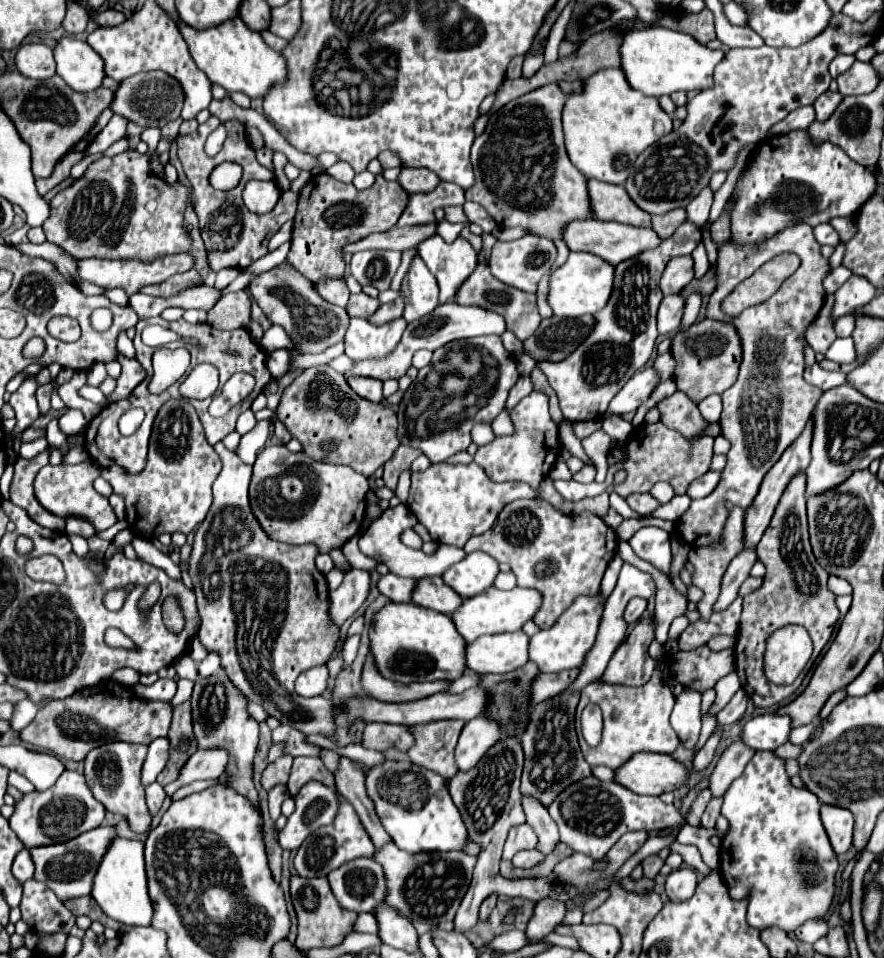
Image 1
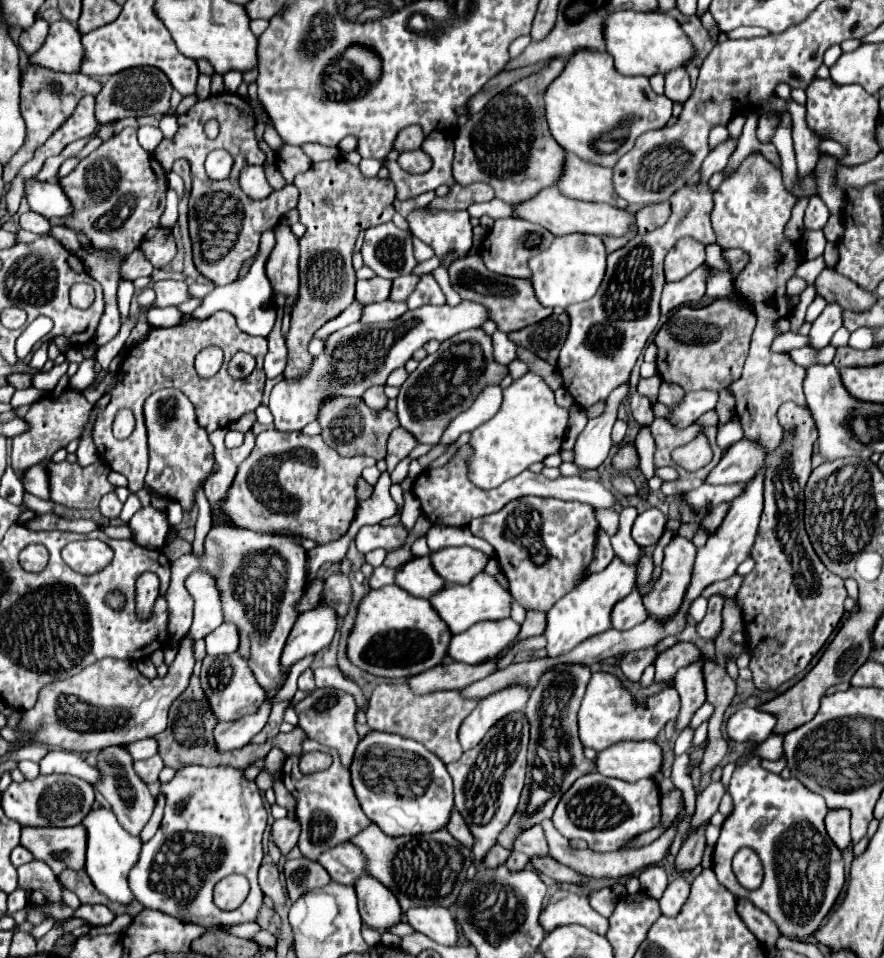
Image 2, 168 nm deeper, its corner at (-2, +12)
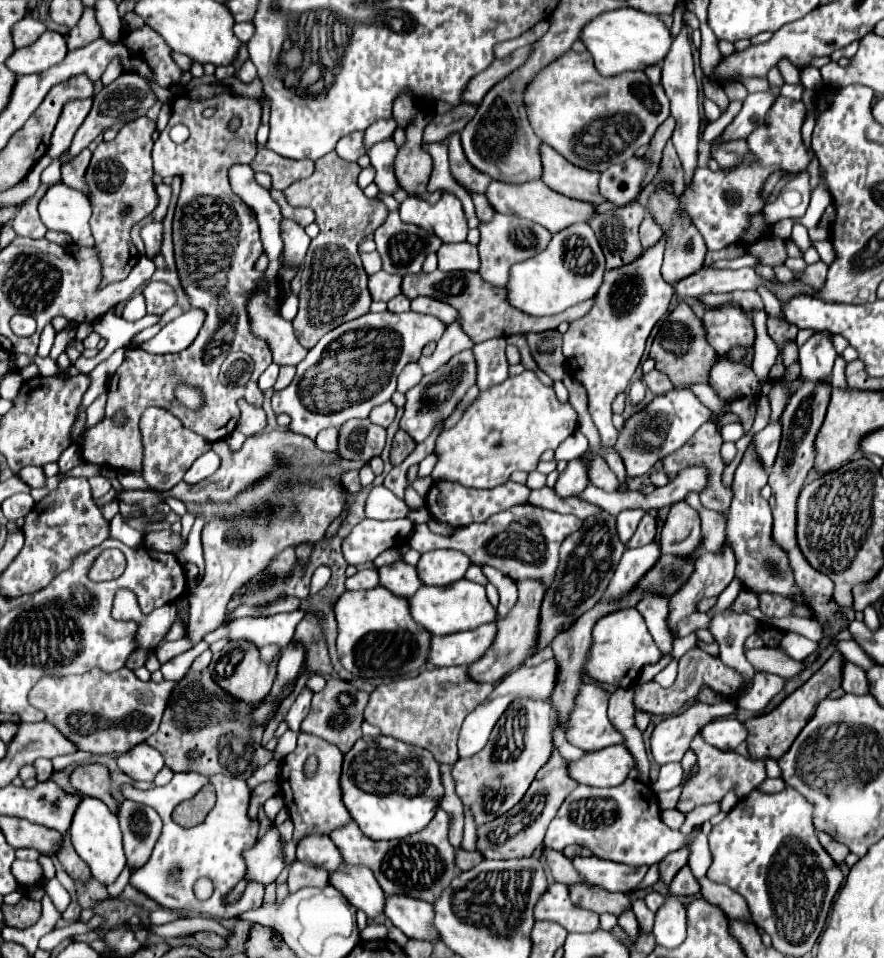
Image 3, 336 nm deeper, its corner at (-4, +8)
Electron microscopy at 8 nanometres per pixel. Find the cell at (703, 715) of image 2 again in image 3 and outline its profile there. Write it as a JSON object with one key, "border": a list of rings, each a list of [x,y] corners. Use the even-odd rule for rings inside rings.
{"border":[[[698,732],[690,744],[690,748],[696,752],[698,756],[698,774],[684,786],[682,790],[682,796],[680,796],[680,802],[678,802],[678,810],[688,814],[694,806],[700,806],[700,804],[708,804],[708,802],[716,802],[716,800],[722,800],[724,794],[736,784],[736,792],[738,792],[738,798],[744,798],[752,788],[760,786],[764,780],[766,780],[766,768],[764,768],[764,762],[762,760],[752,760],[752,758],[746,758],[742,756],[740,752],[736,750],[730,750],[730,752],[722,752],[718,748],[710,748],[710,744],[706,744],[706,740],[702,740],[702,734]]]}

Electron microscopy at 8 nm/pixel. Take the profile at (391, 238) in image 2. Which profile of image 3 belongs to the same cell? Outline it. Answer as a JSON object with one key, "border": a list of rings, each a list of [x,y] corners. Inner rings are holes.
{"border":[[[390,212],[386,222],[374,232],[374,242],[376,242],[376,252],[382,258],[382,270],[390,272],[390,274],[398,274],[398,276],[406,276],[406,274],[418,274],[422,272],[422,262],[430,252],[436,252],[440,248],[440,240],[430,234],[424,232],[418,226],[412,224],[404,224],[398,216],[398,212]]]}

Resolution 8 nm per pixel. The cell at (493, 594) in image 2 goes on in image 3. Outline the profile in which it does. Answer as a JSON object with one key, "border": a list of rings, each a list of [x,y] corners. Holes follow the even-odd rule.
{"border":[[[466,578],[446,586],[446,588],[434,588],[434,586],[422,586],[412,598],[410,598],[410,612],[412,618],[422,624],[428,632],[434,636],[446,636],[450,632],[464,632],[470,628],[478,628],[486,622],[496,622],[498,612],[488,602],[486,590],[482,584],[470,582]]]}

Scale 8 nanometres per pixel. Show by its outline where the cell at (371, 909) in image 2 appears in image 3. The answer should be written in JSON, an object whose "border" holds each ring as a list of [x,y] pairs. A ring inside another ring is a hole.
{"border":[[[342,864],[332,876],[330,884],[336,886],[352,906],[362,910],[370,920],[382,916],[382,908],[386,904],[386,894],[382,892],[378,880],[370,868]]]}

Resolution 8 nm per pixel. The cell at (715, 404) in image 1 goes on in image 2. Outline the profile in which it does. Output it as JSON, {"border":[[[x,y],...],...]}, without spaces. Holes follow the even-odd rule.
{"border":[[[698,390],[698,392],[686,392],[684,398],[670,408],[670,414],[666,420],[676,428],[688,428],[694,424],[702,414],[708,410],[714,410],[718,400],[718,392]]]}

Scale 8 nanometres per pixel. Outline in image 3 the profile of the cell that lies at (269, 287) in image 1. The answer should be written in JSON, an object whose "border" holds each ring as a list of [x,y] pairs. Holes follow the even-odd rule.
{"border":[[[282,220],[282,240],[284,240],[284,268],[298,268],[308,250],[310,238],[304,228],[294,220]]]}

